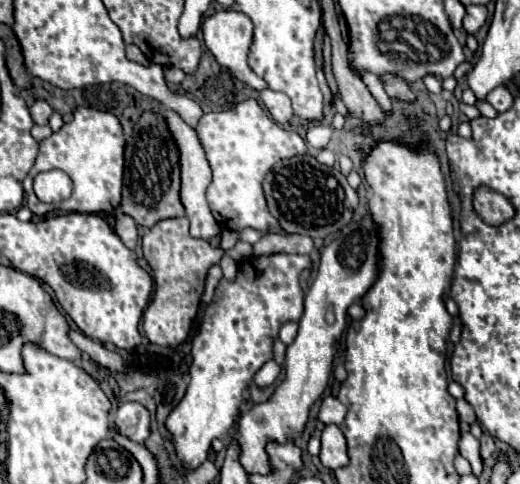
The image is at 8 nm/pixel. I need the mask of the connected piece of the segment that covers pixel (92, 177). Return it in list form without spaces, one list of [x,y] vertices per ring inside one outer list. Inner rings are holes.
[[[78,107],[74,111],[74,119],[64,125],[58,133],[52,133],[48,139],[40,141],[38,157],[28,177],[24,179],[24,191],[28,195],[28,207],[34,215],[46,215],[54,207],[64,211],[80,211],[80,213],[108,213],[112,215],[120,205],[122,191],[122,171],[124,171],[124,135],[122,125],[110,111],[98,111],[92,107]],[[62,169],[74,181],[74,191],[70,199],[58,205],[42,203],[32,191],[32,179],[40,171]]]

